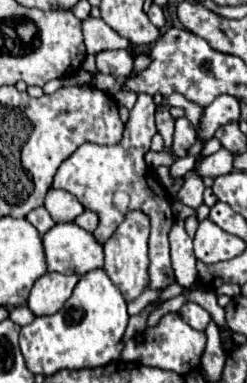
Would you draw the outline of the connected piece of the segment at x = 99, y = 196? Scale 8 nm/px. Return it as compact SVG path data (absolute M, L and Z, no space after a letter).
M140 94L138 102L130 110L130 118L126 122L124 136L118 144L114 146L98 146L92 142L82 144L68 160L62 162L54 176L54 188L62 188L78 198L78 202L98 214L98 228L94 230L96 242L104 244L116 230L116 226L124 218L124 210L118 210L114 206L114 194L116 192L126 192L130 196L130 204L126 210L142 210L152 226L154 226L154 256L150 264L150 288L152 290L166 290L170 284L176 282L174 270L172 270L172 260L170 260L170 240L168 234L174 224L174 214L170 208L170 196L164 190L162 184L158 184L154 170L146 164L144 156L150 150L150 140L158 132L154 126L154 112L156 104L150 94Z

